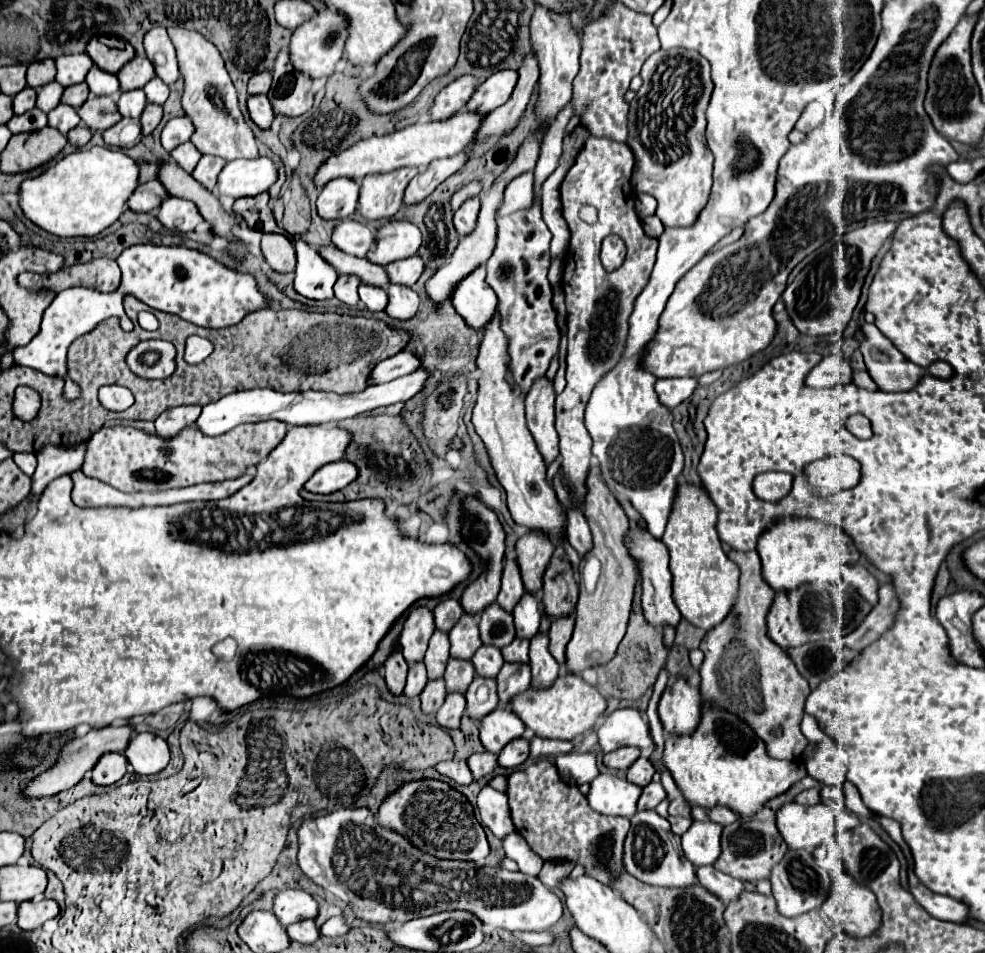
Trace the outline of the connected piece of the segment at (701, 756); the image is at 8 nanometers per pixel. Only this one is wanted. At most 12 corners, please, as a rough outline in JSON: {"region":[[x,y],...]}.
{"region":[[704,708],[666,736],[690,806],[758,814],[806,776],[738,716]]}

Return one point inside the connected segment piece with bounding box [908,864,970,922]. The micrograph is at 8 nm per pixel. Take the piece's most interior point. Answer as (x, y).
(942, 907)

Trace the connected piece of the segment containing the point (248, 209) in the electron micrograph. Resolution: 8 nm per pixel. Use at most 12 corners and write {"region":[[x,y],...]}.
{"region":[[246,196],[234,202],[250,230],[282,232],[268,206],[270,196]]}

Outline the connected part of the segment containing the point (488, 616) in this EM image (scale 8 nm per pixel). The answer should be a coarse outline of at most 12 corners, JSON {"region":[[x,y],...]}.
{"region":[[498,604],[480,614],[482,644],[502,650],[514,640],[512,616]]}

